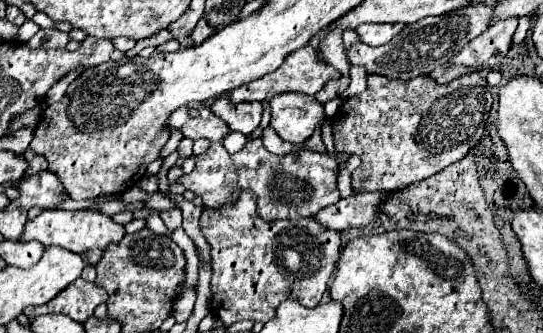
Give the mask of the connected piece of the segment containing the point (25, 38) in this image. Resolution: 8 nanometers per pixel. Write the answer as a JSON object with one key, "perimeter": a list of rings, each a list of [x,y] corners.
{"perimeter":[[[26,20],[22,26],[19,27],[17,41],[27,43],[37,32],[40,27],[34,23],[33,20]]]}

